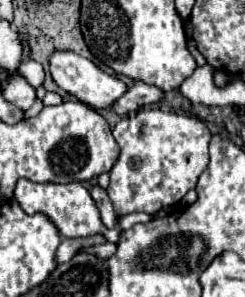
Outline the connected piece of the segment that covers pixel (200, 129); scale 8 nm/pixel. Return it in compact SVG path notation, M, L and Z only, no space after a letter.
M141 109L133 117L119 119L113 129L113 137L121 147L121 155L113 165L113 169L109 171L111 181L107 187L107 195L119 217L133 211L157 213L163 207L171 207L173 203L179 203L189 189L195 189L199 175L209 165L211 133L205 123L195 117L167 113L161 109Z

